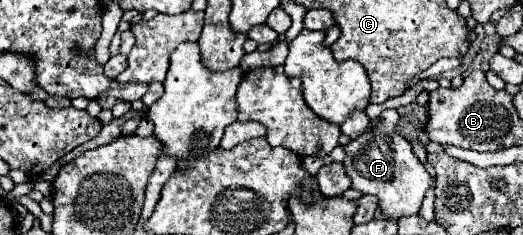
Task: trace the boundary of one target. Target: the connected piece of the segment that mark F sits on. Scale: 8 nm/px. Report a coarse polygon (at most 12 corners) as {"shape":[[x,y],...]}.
{"shape":[[396,109],[344,145],[352,187],[388,219],[416,215],[432,179]]}

